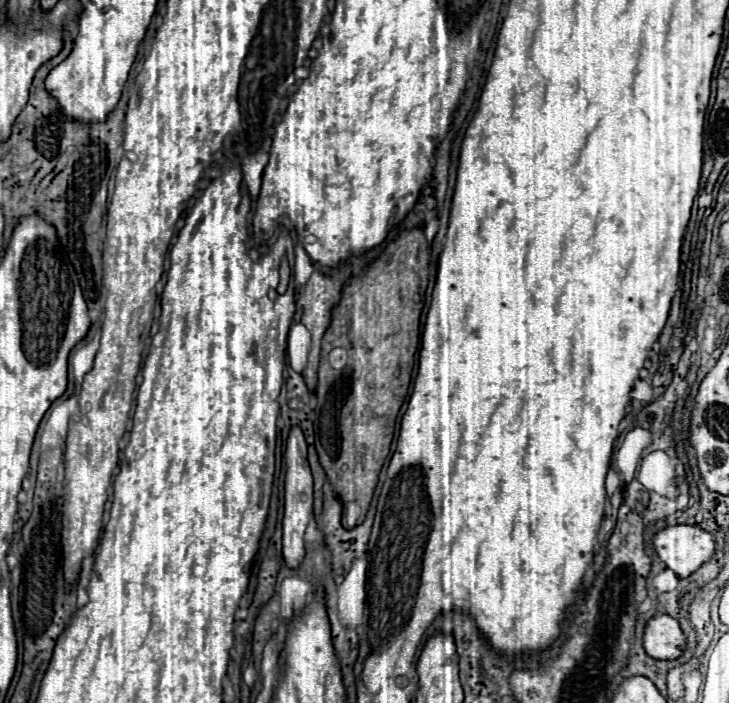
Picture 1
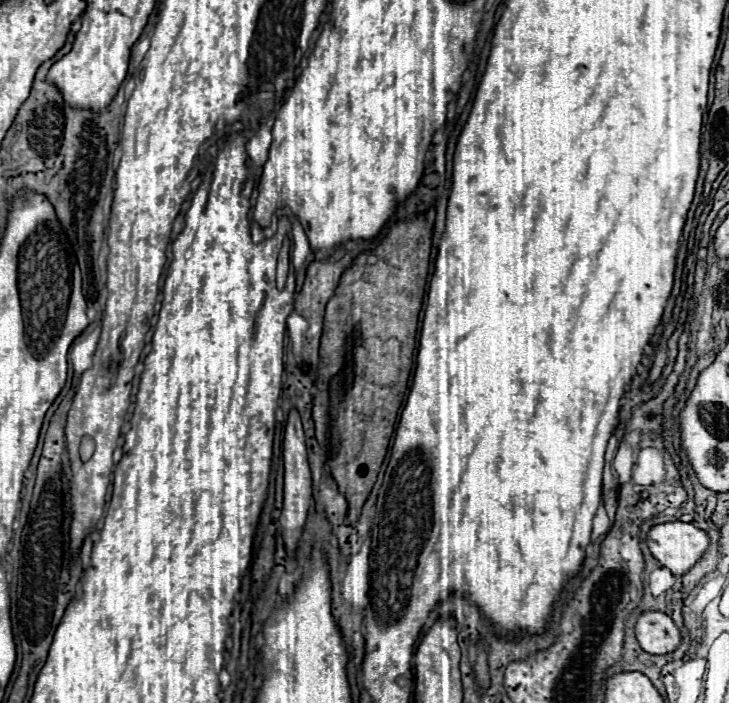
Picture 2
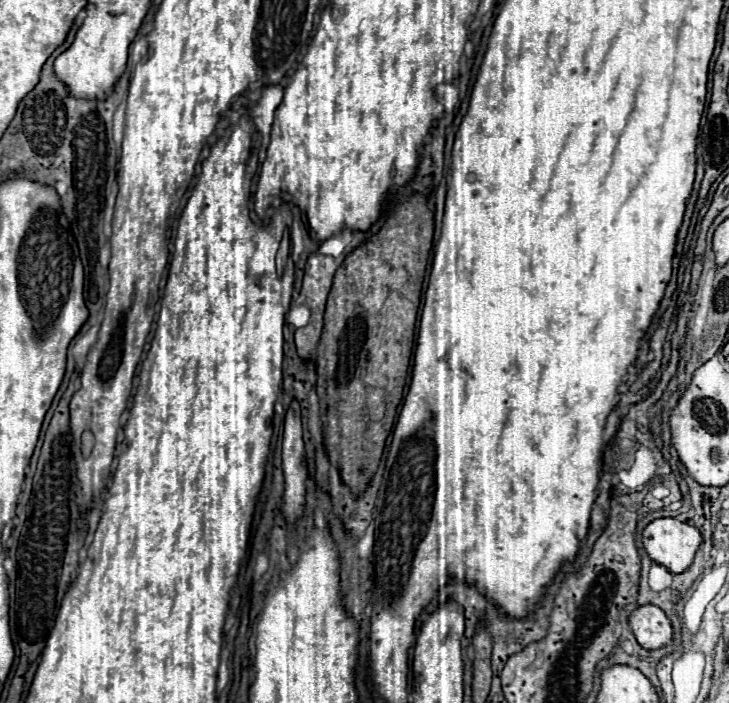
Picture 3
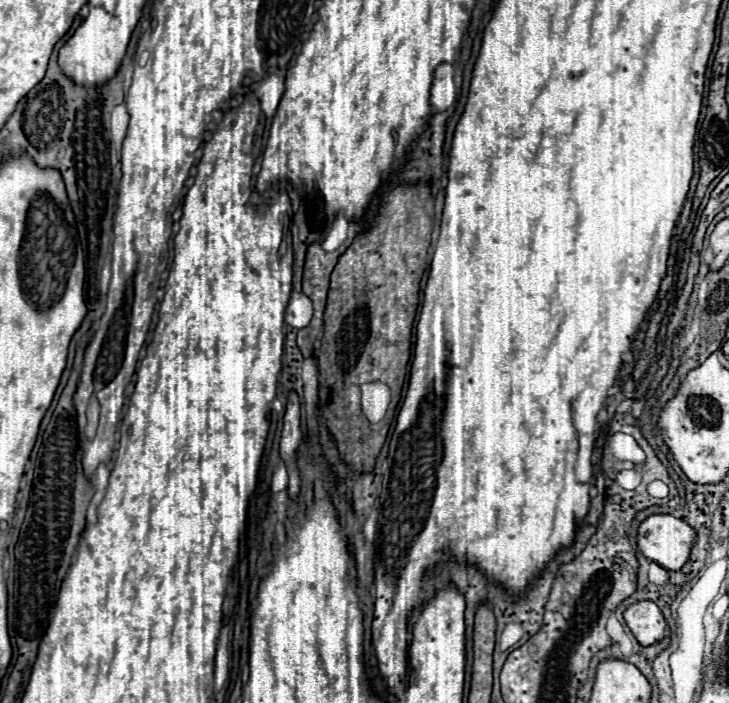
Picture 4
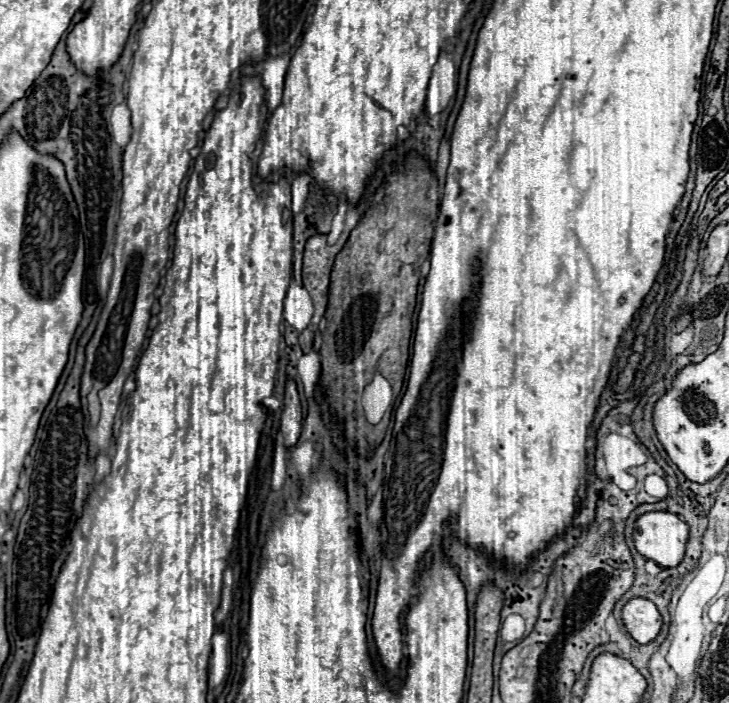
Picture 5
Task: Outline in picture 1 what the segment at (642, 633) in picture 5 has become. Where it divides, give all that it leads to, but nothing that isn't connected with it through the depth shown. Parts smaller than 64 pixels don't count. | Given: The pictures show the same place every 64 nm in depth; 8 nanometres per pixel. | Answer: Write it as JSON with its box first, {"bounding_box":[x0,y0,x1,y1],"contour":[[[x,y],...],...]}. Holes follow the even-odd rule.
{"bounding_box":[644,616,686,660],"contour":[[[656,616],[644,628],[644,648],[656,660],[676,660],[682,656],[686,636],[680,624],[670,616]]]}

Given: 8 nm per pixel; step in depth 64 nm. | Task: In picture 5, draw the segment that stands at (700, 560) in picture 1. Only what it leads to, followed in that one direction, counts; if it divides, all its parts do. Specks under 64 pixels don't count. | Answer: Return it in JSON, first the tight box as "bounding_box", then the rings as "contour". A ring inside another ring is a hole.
{"bounding_box":[634,512,688,568],"contour":[[[648,512],[634,524],[636,550],[662,568],[676,568],[684,560],[688,534],[688,524],[670,512]]]}

